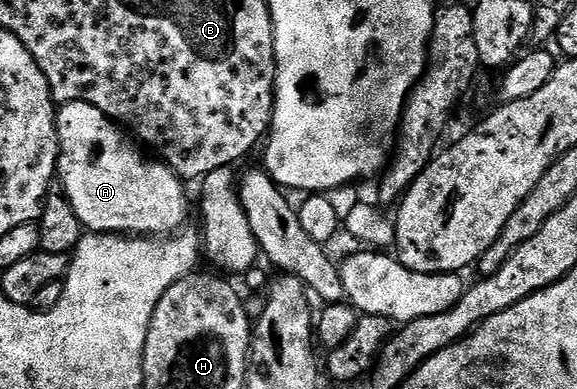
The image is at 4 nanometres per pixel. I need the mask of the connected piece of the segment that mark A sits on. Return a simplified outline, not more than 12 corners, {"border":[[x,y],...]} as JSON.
{"border":[[60,105],[58,180],[85,230],[172,235],[185,182],[121,126]]}

